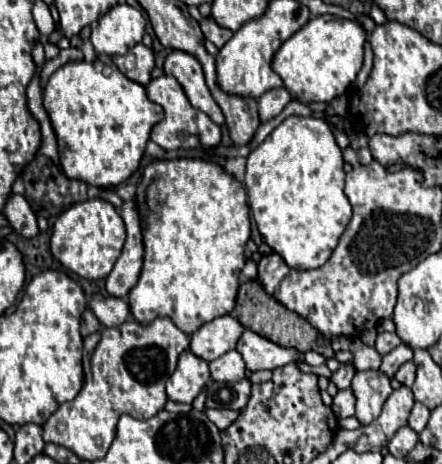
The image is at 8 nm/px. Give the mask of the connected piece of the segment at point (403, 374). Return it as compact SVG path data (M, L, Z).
M406 361L394 375L394 379L398 379L402 385L410 387L414 383L414 373L416 373L416 365L412 361Z

